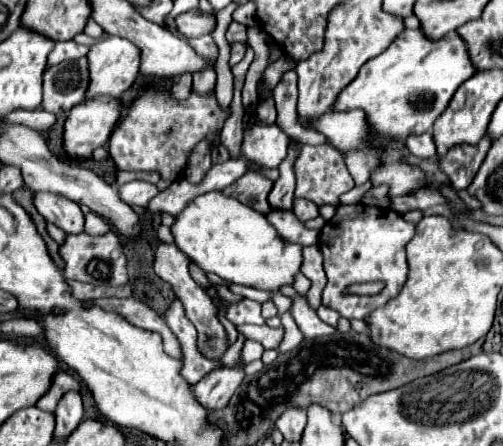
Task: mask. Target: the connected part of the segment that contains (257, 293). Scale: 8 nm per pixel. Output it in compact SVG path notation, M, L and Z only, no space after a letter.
M231 284L229 290L234 294L241 295L244 298L257 301L261 304L270 300L271 298L271 293L269 291L263 291L253 287Z

